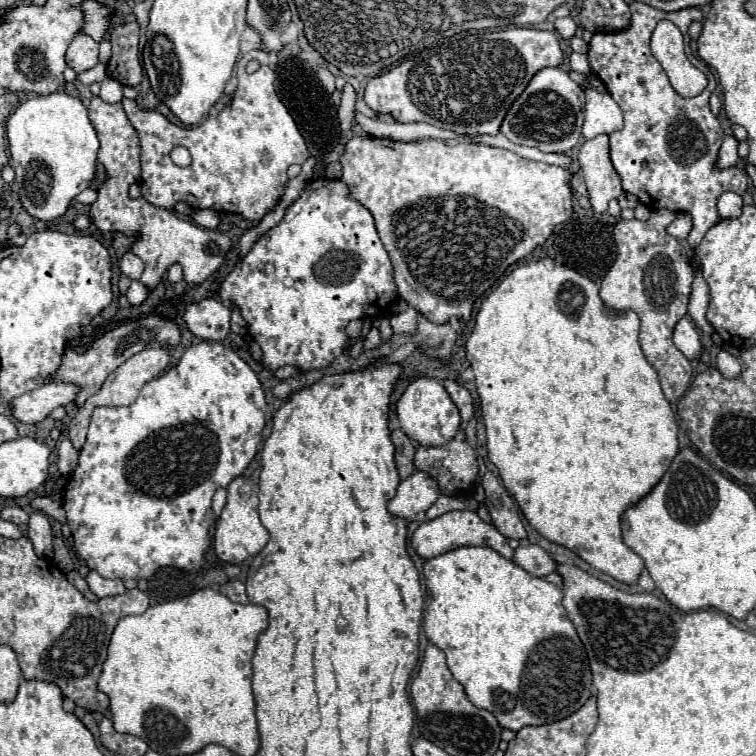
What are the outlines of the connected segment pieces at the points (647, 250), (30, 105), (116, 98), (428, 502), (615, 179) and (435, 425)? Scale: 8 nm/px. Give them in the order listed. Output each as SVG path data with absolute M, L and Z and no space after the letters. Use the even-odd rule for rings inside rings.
M654 210L650 220L642 222L642 220L624 220L618 222L614 226L614 240L616 240L616 260L612 264L612 268L608 270L608 274L604 276L602 284L600 284L600 298L602 302L618 312L626 312L626 310L634 310L642 322L640 328L640 346L642 352L646 356L646 360L652 364L652 368L658 372L658 380L662 386L662 392L666 396L666 400L680 400L686 390L690 388L692 382L692 366L690 360L674 346L672 342L672 330L676 326L676 322L680 318L686 316L686 308L688 308L688 298L690 298L690 288L692 288L692 280L694 280L694 268L692 262L684 250L684 246L680 246L678 240L674 240L672 236L666 234L666 226L674 220L674 212L670 210Z
M68 92L36 96L12 112L6 128L22 206L32 218L42 222L64 216L70 202L84 192L96 176L98 138L84 104Z
M104 78L104 82L102 82L102 90L100 90L100 98L104 100L104 102L120 102L124 96L122 96L122 84L118 82L118 80L114 80L114 78Z
M414 472L398 484L396 496L388 502L388 512L404 520L414 520L418 512L426 512L438 498L438 484L426 472Z
M596 136L586 140L578 150L580 170L588 188L588 198L594 214L604 214L608 210L608 202L622 194L620 176L610 164L610 146L608 136Z
M418 378L408 384L404 394L396 402L396 416L402 432L422 446L444 446L456 436L460 428L458 408L450 400L444 386L432 378Z

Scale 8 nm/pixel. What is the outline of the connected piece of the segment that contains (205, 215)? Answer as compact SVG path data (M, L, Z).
M194 210L192 220L194 220L196 224L200 224L202 228L210 228L210 230L216 228L218 222L220 222L216 210Z

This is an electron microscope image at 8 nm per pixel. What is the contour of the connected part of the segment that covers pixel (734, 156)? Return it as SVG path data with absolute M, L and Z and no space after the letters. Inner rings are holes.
M726 136L724 142L722 142L722 146L720 146L718 160L716 160L716 162L718 162L718 164L716 164L718 170L730 168L730 166L734 166L734 164L738 162L738 152L736 152L736 148L738 148L738 140L736 140L734 136Z

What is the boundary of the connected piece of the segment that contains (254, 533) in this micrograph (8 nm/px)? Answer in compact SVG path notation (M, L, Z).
M240 476L228 486L228 500L226 500L226 506L220 514L220 518L218 518L216 534L214 534L214 550L222 562L240 564L242 560L258 554L266 546L270 534L258 518L258 506L260 506L258 492L260 492L260 477L258 483L254 484L252 480Z

